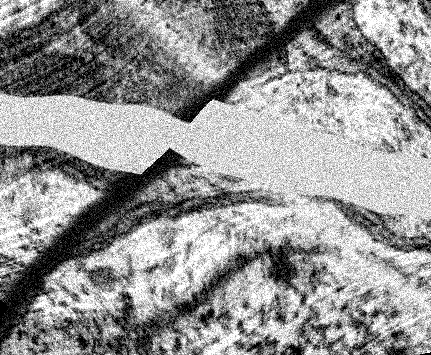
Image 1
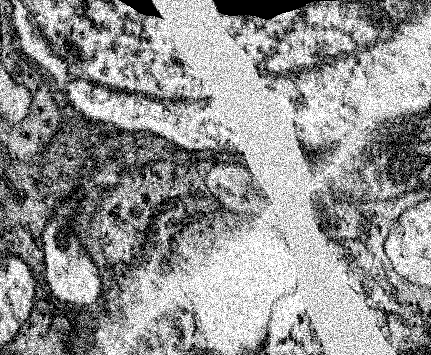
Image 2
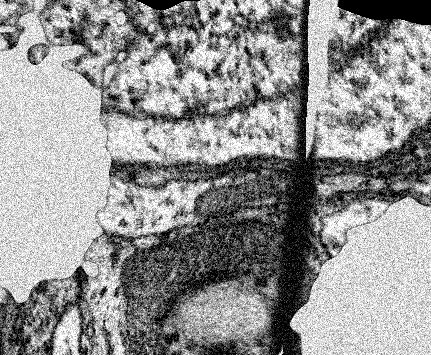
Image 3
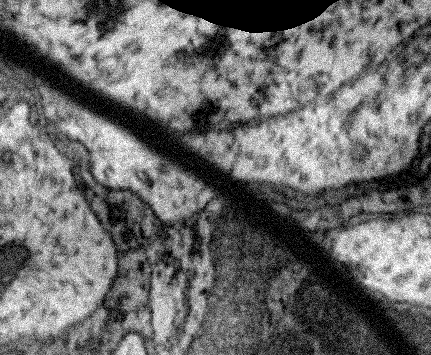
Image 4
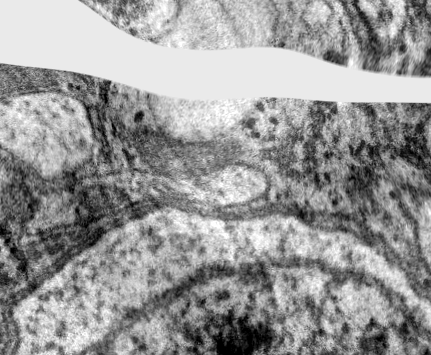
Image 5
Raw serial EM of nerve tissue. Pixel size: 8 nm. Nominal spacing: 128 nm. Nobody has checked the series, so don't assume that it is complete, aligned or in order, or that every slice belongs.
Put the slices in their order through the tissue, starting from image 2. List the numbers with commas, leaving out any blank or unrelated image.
2, 5, 3, 1, 4

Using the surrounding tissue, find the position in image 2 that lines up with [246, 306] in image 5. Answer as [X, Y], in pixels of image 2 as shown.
[255, 43]

